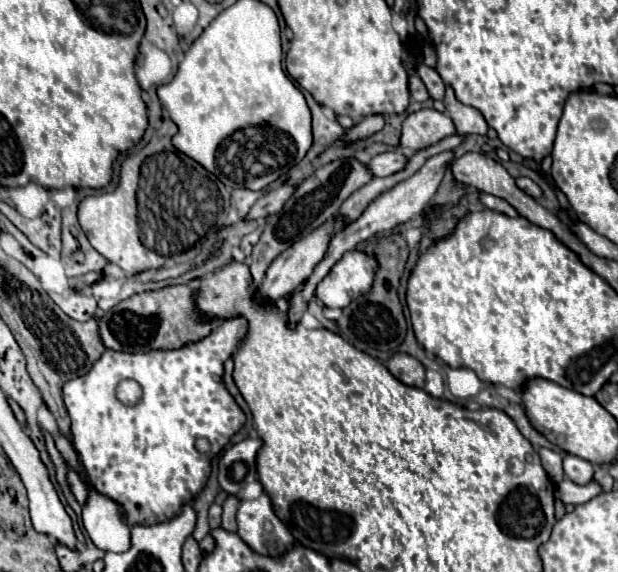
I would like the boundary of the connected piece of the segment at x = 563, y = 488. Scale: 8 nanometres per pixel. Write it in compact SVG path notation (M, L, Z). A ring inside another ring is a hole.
M565 478L563 482L557 484L557 498L563 502L563 504L585 504L589 500L593 500L597 494L601 494L601 486L597 482L591 482L591 484L585 484L585 486L579 486L579 484L573 484L569 478Z

